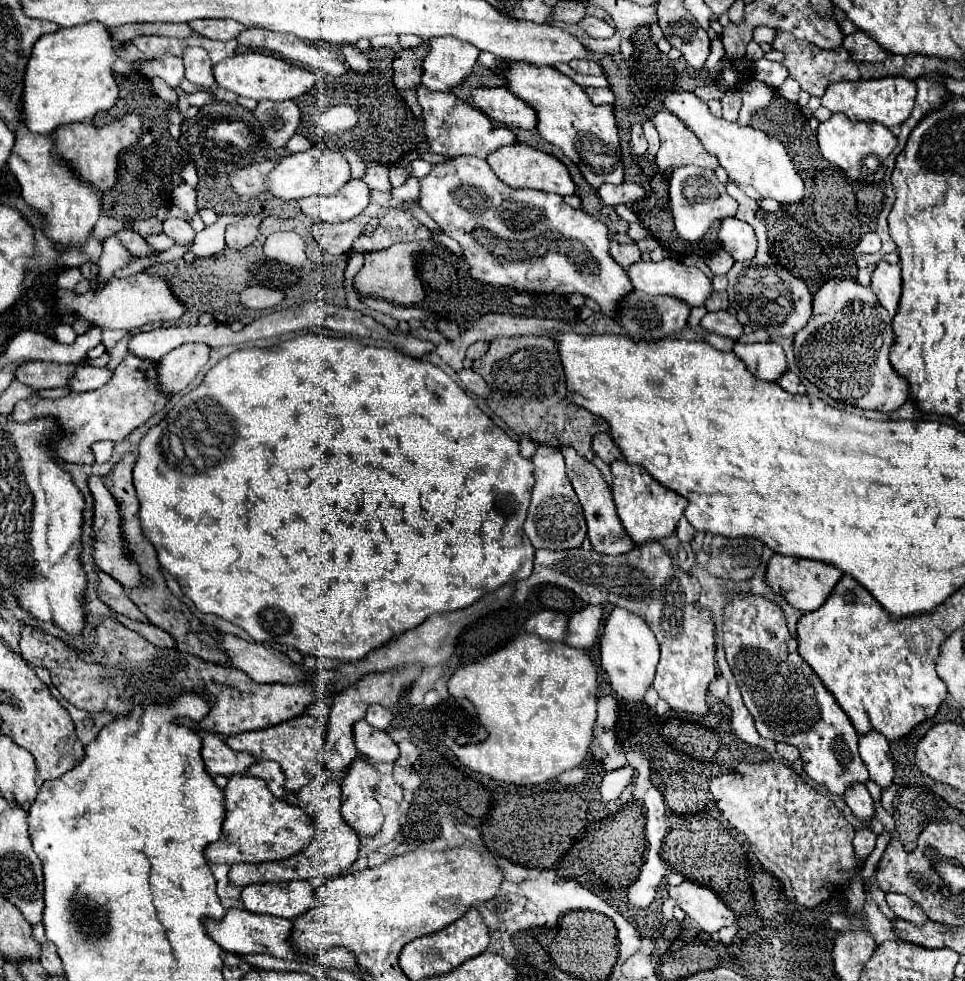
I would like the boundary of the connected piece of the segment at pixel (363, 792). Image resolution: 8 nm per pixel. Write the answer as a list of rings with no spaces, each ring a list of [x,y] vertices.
[[[358,755],[348,767],[348,775],[342,781],[342,817],[346,823],[362,835],[374,835],[382,827],[382,811],[374,797],[380,771],[362,755]]]

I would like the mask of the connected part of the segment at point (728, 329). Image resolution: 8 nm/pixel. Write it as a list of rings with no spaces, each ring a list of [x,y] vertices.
[[[716,311],[716,313],[706,313],[700,321],[700,327],[708,333],[716,333],[716,335],[724,335],[730,339],[738,339],[742,335],[742,325],[738,323],[738,319],[730,313],[730,311]]]

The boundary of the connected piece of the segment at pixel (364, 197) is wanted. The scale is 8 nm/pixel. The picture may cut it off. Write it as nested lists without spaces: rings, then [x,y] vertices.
[[[350,179],[336,195],[300,199],[298,205],[302,213],[310,215],[314,221],[342,223],[354,219],[368,207],[368,193],[370,189],[362,179]]]

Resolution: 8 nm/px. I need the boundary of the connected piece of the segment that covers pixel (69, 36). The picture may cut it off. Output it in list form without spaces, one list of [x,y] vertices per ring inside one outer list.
[[[96,21],[76,27],[60,27],[54,33],[42,35],[32,49],[28,69],[24,75],[24,111],[26,111],[28,129],[46,135],[64,123],[88,121],[98,111],[110,109],[118,99],[118,85],[114,81],[114,71],[112,71],[116,59],[118,57],[114,51],[114,37],[110,37],[110,31],[98,25]]]

